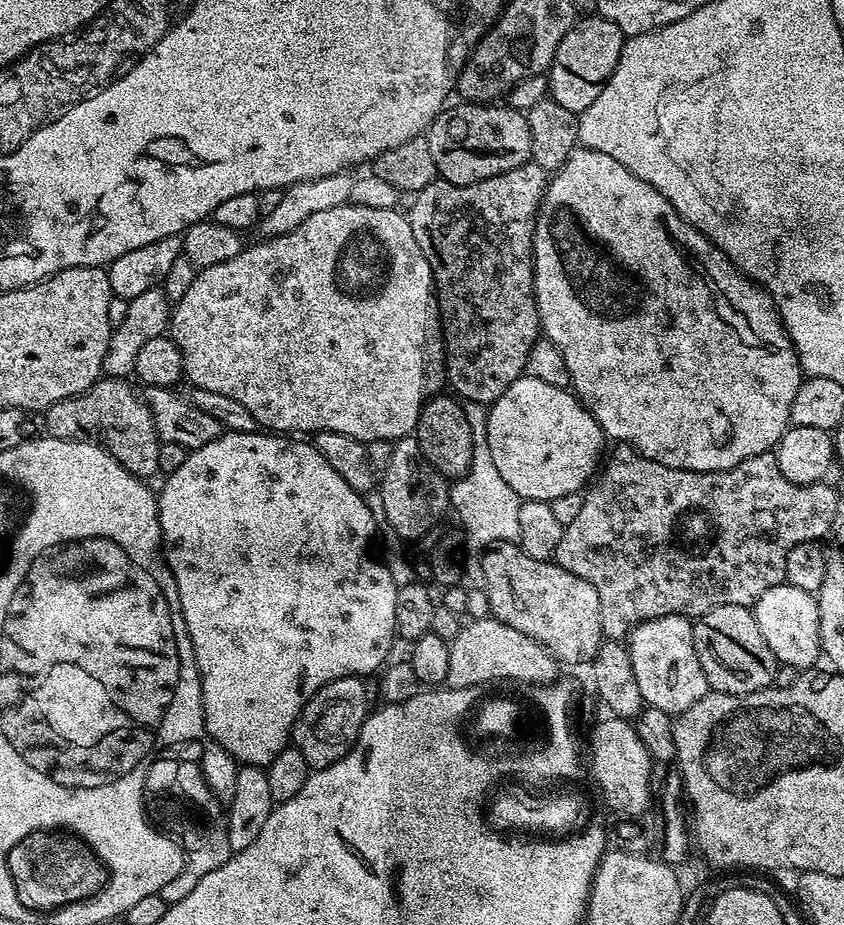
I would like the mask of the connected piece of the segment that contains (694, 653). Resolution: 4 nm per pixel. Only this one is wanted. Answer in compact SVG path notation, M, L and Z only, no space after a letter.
M663 616L642 622L627 637L630 662L647 707L679 714L690 710L694 702L708 695L706 674L702 662L698 662L698 650L694 650L692 625L693 621L687 616Z

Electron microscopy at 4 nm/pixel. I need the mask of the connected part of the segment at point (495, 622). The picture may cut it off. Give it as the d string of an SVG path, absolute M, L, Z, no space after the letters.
M489 618L486 620L469 619L463 625L453 640L450 641L450 670L446 670L446 684L449 688L471 688L479 689L479 684L488 684L491 680L508 680L504 682L515 682L517 685L534 684L537 686L547 686L557 679L556 667L558 661L555 656L549 654L534 638L526 638L526 634L521 634L514 630L514 626L506 626L501 620Z

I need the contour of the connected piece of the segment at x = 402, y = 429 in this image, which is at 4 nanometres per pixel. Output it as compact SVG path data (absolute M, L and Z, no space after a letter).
M351 202L342 206L334 206L334 210L322 210L318 214L314 214L310 218L306 218L306 222L302 222L302 226L298 226L298 230L290 230L290 234L282 234L281 236L270 236L259 241L261 244L252 244L241 247L240 252L234 258L230 258L230 262L218 262L218 266L210 266L209 268L201 268L196 273L194 282L190 282L190 290L186 290L186 294L182 294L182 298L175 301L174 307L170 312L170 335L172 340L178 346L178 350L182 354L182 362L184 363L184 376L189 380L188 384L193 388L201 388L202 390L214 391L217 394L224 394L229 398L234 398L250 410L257 425L261 429L267 430L273 434L315 434L318 432L333 432L334 434L346 434L355 440L391 440L393 442L401 440L403 436L411 436L416 431L416 423L420 420L420 412L424 405L441 391L440 387L445 387L446 373L444 371L444 326L440 322L440 303L436 301L436 290L432 283L432 271L430 270L430 262L426 262L426 254L422 254L422 246L418 246L418 241L414 238L414 230L410 226L407 215L403 211L396 208L387 208L386 210L373 210L371 206L358 206Z

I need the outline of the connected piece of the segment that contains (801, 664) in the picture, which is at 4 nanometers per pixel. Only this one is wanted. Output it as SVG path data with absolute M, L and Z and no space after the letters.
M786 582L770 586L770 590L766 590L766 594L762 594L762 598L756 600L754 611L758 630L762 630L766 646L774 650L780 664L808 670L816 659L821 659L820 602L813 593L798 590L798 586L790 586Z

